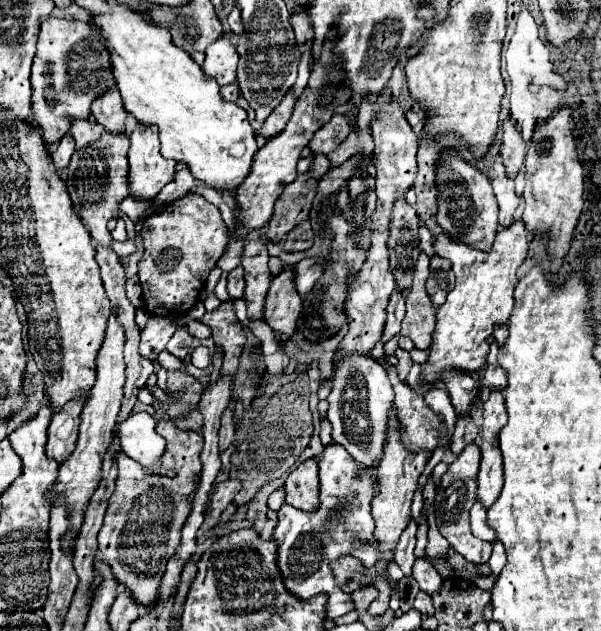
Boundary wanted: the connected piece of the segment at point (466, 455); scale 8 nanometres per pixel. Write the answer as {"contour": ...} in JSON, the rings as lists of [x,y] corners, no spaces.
{"contour":[[[470,443],[454,459],[454,463],[448,465],[448,471],[442,475],[442,483],[440,483],[440,489],[436,493],[436,501],[434,501],[434,513],[436,513],[438,531],[448,539],[448,543],[454,551],[458,551],[470,563],[488,563],[490,553],[492,553],[492,545],[482,541],[482,539],[476,539],[472,535],[470,517],[468,517],[468,511],[476,501],[478,465],[480,465],[480,449],[476,447],[476,443]]]}

